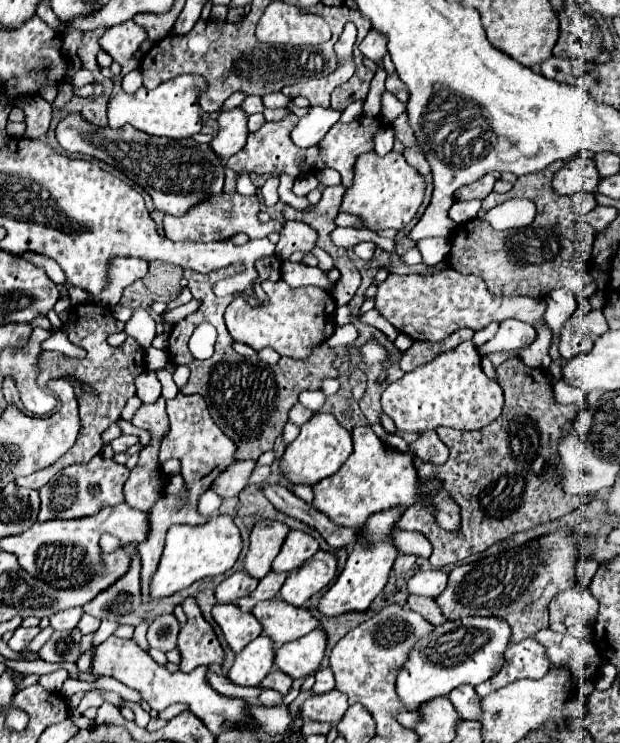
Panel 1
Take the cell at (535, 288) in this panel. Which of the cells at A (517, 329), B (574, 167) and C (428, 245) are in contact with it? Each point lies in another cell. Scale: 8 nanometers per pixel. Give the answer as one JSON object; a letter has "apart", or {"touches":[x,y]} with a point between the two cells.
{"A":"apart","B":{"touches":[562,193]},"C":{"touches":[450,250]}}

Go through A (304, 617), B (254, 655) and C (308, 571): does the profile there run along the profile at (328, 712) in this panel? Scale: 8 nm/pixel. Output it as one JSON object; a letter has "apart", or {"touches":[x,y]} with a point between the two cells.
{"A":"apart","B":"apart","C":"apart"}

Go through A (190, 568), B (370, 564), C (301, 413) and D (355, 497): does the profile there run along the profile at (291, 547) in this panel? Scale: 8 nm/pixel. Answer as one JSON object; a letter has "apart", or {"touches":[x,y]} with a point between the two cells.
{"A":"apart","B":"apart","C":"apart","D":"apart"}

